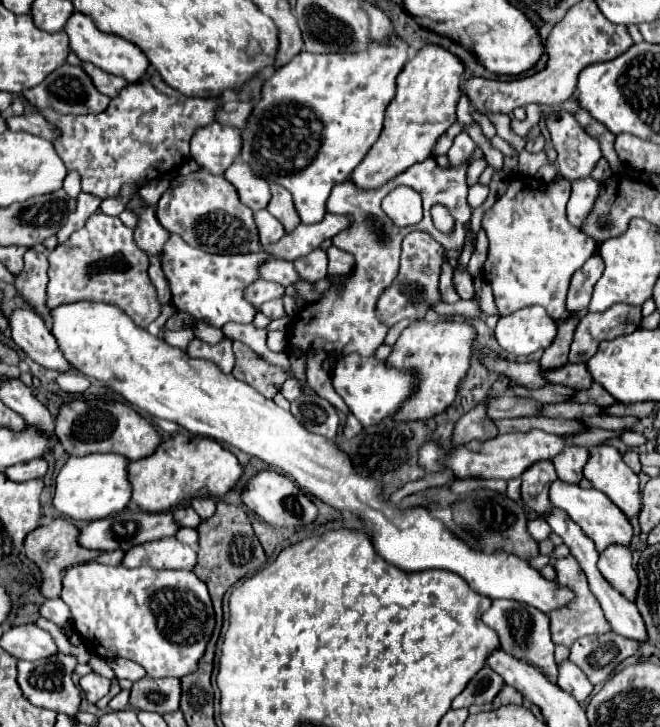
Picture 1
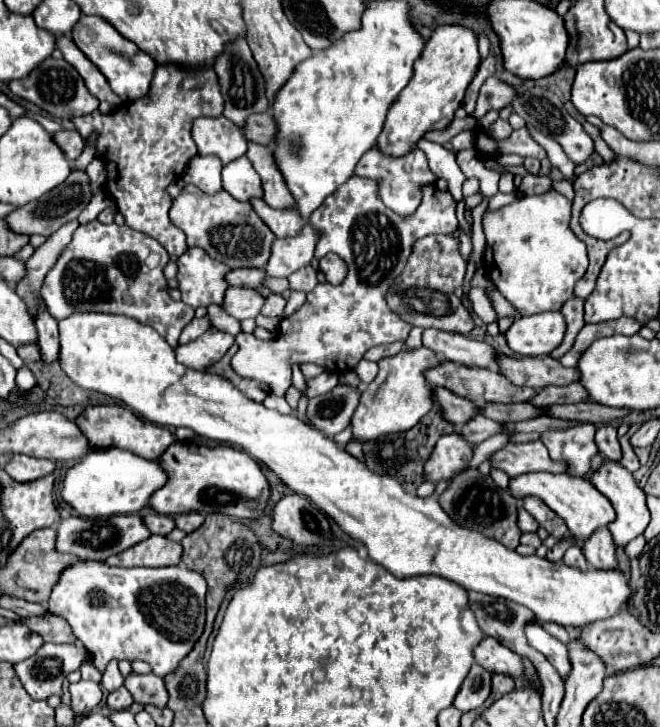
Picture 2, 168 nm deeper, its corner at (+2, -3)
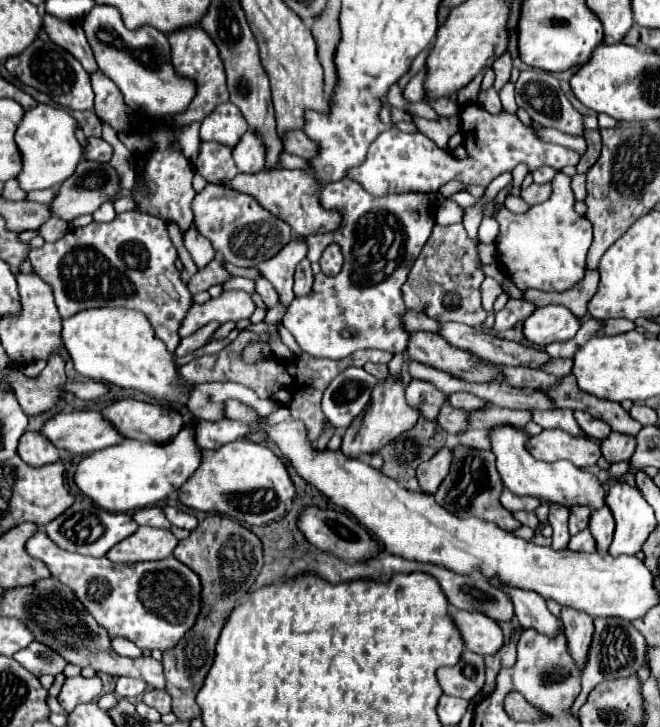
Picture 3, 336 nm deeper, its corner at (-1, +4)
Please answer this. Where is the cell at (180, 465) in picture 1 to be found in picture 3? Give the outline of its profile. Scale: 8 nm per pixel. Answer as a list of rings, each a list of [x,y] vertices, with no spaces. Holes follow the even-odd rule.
[[[244,438],[228,442],[218,450],[202,450],[200,468],[178,490],[178,500],[188,508],[224,514],[252,526],[284,518],[292,508],[292,498],[294,486],[280,458],[268,446]]]

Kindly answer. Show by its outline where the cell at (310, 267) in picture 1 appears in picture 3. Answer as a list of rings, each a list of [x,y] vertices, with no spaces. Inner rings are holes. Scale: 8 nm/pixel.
[[[304,260],[300,262],[300,266],[296,268],[296,274],[294,274],[294,294],[296,296],[304,296],[310,292],[312,288],[312,268],[310,268],[310,260]]]

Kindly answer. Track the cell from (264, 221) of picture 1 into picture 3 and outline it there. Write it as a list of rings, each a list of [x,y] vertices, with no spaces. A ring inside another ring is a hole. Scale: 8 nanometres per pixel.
[[[262,170],[260,174],[238,174],[230,186],[242,194],[252,196],[254,200],[258,200],[258,204],[262,208],[266,208],[268,212],[272,212],[274,216],[278,216],[280,220],[284,220],[294,234],[298,236],[310,236],[316,232],[330,232],[336,230],[340,224],[340,214],[338,212],[330,212],[324,210],[320,206],[318,200],[318,192],[316,192],[316,182],[314,178],[304,172],[304,170]]]

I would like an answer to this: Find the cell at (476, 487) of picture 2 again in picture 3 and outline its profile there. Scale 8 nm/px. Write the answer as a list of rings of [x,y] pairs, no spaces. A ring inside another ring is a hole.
[[[456,446],[454,448],[454,460],[452,460],[450,472],[444,478],[444,482],[440,484],[440,488],[436,490],[434,498],[436,498],[436,502],[440,506],[444,506],[448,512],[456,514],[458,518],[476,516],[480,520],[494,522],[500,528],[510,530],[510,532],[518,530],[520,528],[520,522],[524,526],[530,526],[532,530],[536,530],[540,526],[540,522],[538,522],[538,518],[534,514],[534,510],[540,506],[540,500],[538,498],[520,498],[520,496],[512,494],[510,490],[504,490],[504,484],[500,480],[498,470],[496,470],[496,458],[494,458],[494,454],[490,450],[474,450],[474,448],[466,448],[466,446]],[[520,510],[532,512],[532,514],[524,514]],[[512,512],[520,512],[520,514],[514,514],[512,516]]]

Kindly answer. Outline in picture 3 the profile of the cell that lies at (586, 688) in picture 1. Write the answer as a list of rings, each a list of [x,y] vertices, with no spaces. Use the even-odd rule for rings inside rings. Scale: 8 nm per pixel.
[[[490,580],[490,582],[508,590],[508,594],[514,602],[514,614],[520,620],[524,630],[536,630],[538,634],[544,634],[550,638],[554,638],[562,632],[560,630],[560,618],[550,614],[544,598],[540,598],[540,594],[536,596],[528,590],[512,590],[510,586],[502,586],[496,580]]]

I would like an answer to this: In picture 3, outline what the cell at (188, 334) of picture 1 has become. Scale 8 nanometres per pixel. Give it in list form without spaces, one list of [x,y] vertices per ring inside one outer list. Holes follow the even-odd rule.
[[[222,290],[218,298],[212,298],[206,304],[192,306],[192,312],[188,312],[188,316],[184,318],[184,324],[180,326],[180,336],[186,338],[212,320],[224,324],[228,320],[238,322],[242,318],[250,318],[254,310],[256,310],[256,304],[248,292]]]

